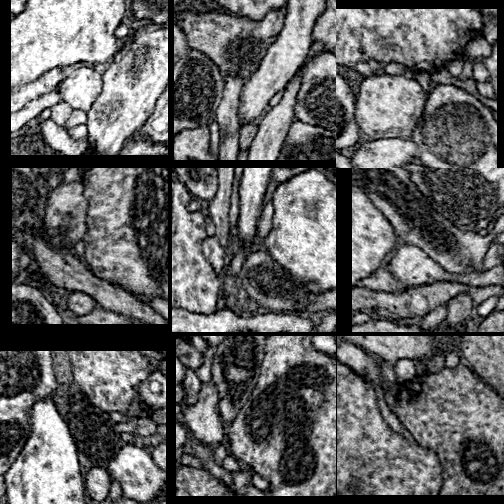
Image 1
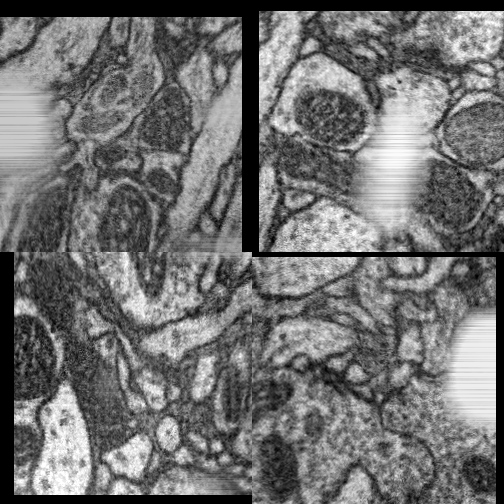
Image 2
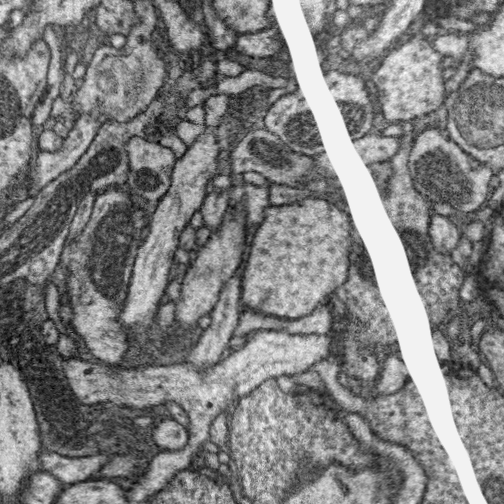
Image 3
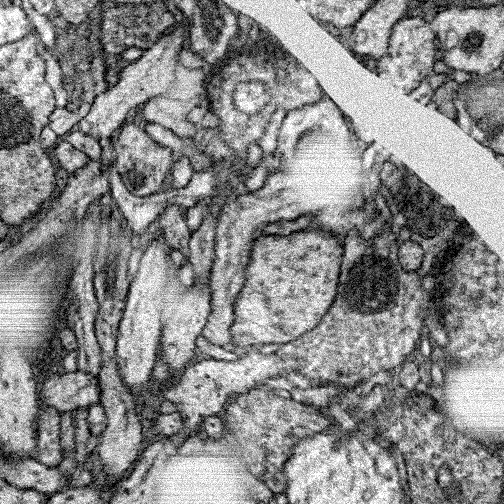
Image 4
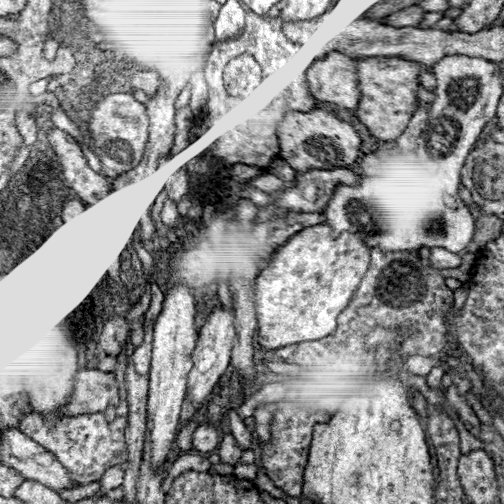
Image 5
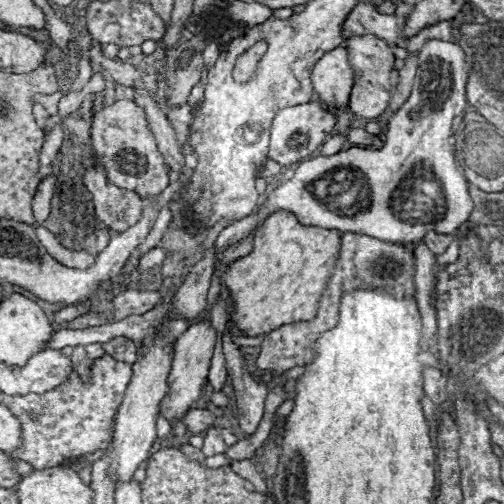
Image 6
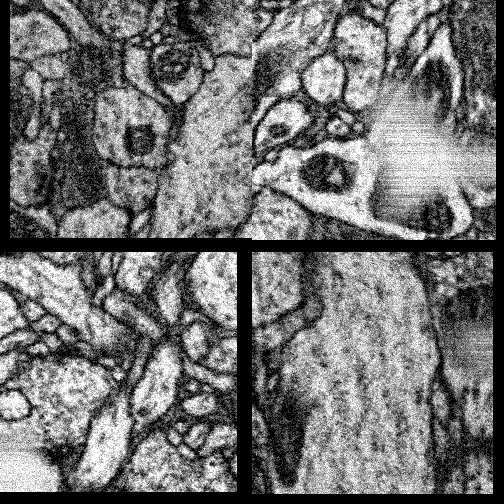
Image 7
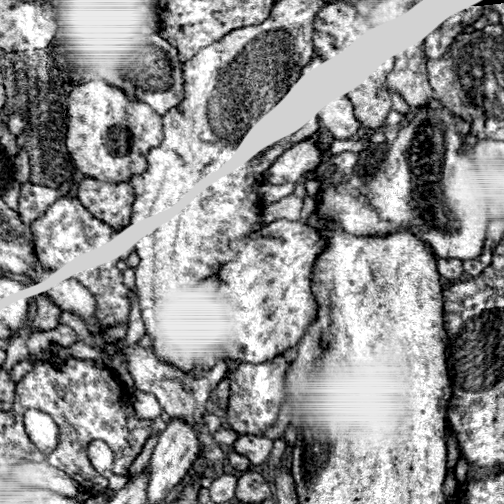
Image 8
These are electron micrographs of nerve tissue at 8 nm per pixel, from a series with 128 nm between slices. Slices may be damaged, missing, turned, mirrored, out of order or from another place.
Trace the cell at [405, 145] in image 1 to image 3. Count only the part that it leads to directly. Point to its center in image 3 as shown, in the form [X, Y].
[371, 149]

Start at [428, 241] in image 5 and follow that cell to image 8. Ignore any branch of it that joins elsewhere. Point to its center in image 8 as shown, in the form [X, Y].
[427, 185]

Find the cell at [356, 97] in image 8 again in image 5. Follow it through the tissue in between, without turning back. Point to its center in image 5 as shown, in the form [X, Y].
[390, 99]

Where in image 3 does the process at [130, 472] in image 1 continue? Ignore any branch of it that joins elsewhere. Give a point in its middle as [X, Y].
[71, 470]

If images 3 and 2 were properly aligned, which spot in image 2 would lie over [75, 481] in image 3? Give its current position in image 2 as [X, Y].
[110, 475]

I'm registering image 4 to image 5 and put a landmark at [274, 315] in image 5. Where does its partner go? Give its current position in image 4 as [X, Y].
[239, 323]

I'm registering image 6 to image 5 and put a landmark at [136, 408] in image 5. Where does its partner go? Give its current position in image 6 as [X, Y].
[115, 388]

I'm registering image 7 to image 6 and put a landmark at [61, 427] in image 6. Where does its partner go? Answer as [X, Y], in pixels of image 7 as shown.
[43, 418]

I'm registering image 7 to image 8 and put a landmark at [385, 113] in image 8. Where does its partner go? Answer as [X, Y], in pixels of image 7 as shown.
[371, 91]

